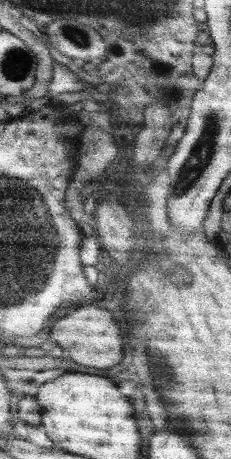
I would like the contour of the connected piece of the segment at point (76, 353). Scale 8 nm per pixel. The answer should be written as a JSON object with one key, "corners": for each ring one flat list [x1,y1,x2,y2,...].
{"corners":[[83,306,79,309,65,311,62,317,52,320,53,326,49,332,50,339,57,342,63,350,69,352,67,360,73,360,81,366,89,368,111,368,123,356,123,340,117,320,109,310,93,306]]}

